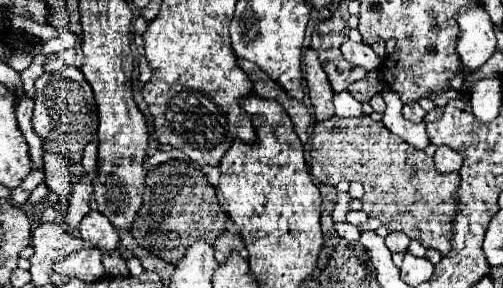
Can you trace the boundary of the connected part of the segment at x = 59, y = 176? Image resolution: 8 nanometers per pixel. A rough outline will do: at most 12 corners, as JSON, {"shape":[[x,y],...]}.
{"shape":[[44,153],[46,185],[56,203],[70,199],[70,171],[62,155]]}

